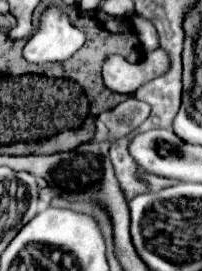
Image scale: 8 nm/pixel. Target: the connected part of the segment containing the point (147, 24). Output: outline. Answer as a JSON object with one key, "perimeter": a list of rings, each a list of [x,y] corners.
{"perimeter":[[[135,16],[133,24],[135,24],[137,36],[139,36],[141,44],[143,44],[143,50],[145,52],[155,50],[159,46],[159,36],[157,36],[157,28],[153,28],[153,22],[145,20],[143,16]]]}

